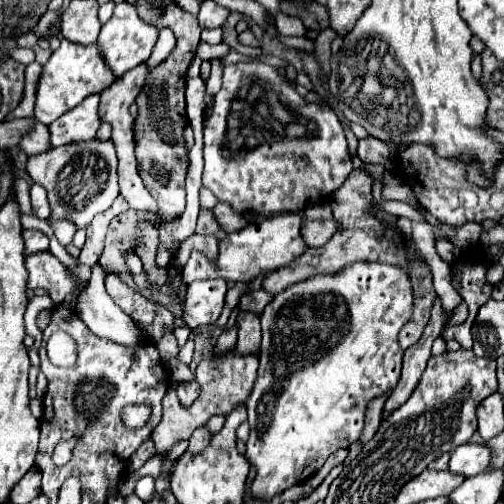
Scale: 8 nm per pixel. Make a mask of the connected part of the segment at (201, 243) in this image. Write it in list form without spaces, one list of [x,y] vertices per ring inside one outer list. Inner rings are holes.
[[[193,234],[187,238],[180,246],[176,257],[176,265],[183,269],[189,254],[192,250],[197,250],[204,254],[209,260],[216,261],[218,257],[218,240],[211,235]]]

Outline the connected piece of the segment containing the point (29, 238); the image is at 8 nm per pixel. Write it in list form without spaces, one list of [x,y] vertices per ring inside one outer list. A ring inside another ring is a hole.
[[[26,229],[26,231],[22,233],[22,237],[24,237],[24,243],[26,243],[26,253],[28,253],[28,255],[34,253],[34,251],[44,251],[44,249],[48,249],[50,239],[48,239],[42,231]]]

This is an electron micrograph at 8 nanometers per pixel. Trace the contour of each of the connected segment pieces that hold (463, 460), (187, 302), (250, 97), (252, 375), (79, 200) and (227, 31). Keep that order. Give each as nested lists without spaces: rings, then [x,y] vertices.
[[[466,443],[452,451],[450,471],[462,473],[464,477],[472,477],[488,469],[490,459],[492,459],[492,451],[486,443]]]
[[[223,278],[190,283],[182,293],[184,309],[188,309],[184,323],[188,327],[198,327],[216,321],[226,305],[227,291],[228,285]]]
[[[252,61],[252,63],[232,63],[232,65],[226,65],[222,81],[224,81],[222,89],[216,93],[216,101],[214,101],[212,113],[210,113],[210,117],[206,121],[206,127],[204,127],[204,175],[202,175],[202,185],[206,189],[210,189],[216,195],[218,201],[228,203],[236,213],[254,211],[254,213],[272,215],[272,213],[282,213],[282,211],[302,211],[308,205],[322,203],[326,199],[330,199],[330,195],[342,187],[346,177],[352,173],[354,165],[352,165],[352,159],[350,159],[350,153],[348,153],[348,141],[344,137],[344,127],[342,127],[338,115],[328,105],[310,103],[304,97],[300,97],[278,75],[278,71],[274,67],[270,67],[270,65],[266,65],[266,63]]]
[[[230,351],[222,357],[212,357],[206,359],[198,365],[196,369],[196,381],[200,385],[200,397],[188,407],[180,407],[178,397],[174,395],[174,391],[170,389],[162,401],[164,407],[164,417],[160,421],[160,425],[152,431],[152,441],[156,447],[156,453],[168,453],[178,441],[182,439],[190,439],[190,435],[202,427],[212,415],[230,415],[230,411],[234,411],[234,407],[244,405],[244,401],[250,397],[252,385],[256,381],[256,369],[258,369],[258,357],[256,355],[240,355],[236,351]]]
[[[92,139],[86,143],[70,143],[28,159],[28,173],[34,183],[48,189],[54,219],[70,219],[78,229],[86,227],[94,215],[106,211],[118,197],[118,157],[110,139]]]
[[[236,11],[230,12],[226,23],[222,25],[222,41],[229,45],[231,48],[235,49],[242,55],[257,58],[261,55],[261,49],[255,47],[244,46],[238,41],[238,33],[236,33],[236,24],[241,19],[241,14],[236,13]]]

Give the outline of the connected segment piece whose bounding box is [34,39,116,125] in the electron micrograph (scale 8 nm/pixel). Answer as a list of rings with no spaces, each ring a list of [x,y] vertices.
[[[62,39],[60,47],[52,53],[52,57],[48,59],[48,63],[42,69],[38,93],[36,93],[34,117],[40,123],[50,125],[60,115],[64,115],[66,111],[70,111],[72,107],[82,103],[88,95],[104,91],[114,81],[116,81],[116,77],[110,71],[110,67],[106,67],[106,59],[102,59],[102,53],[98,51],[98,43],[78,45],[78,43],[70,43],[68,39]]]

